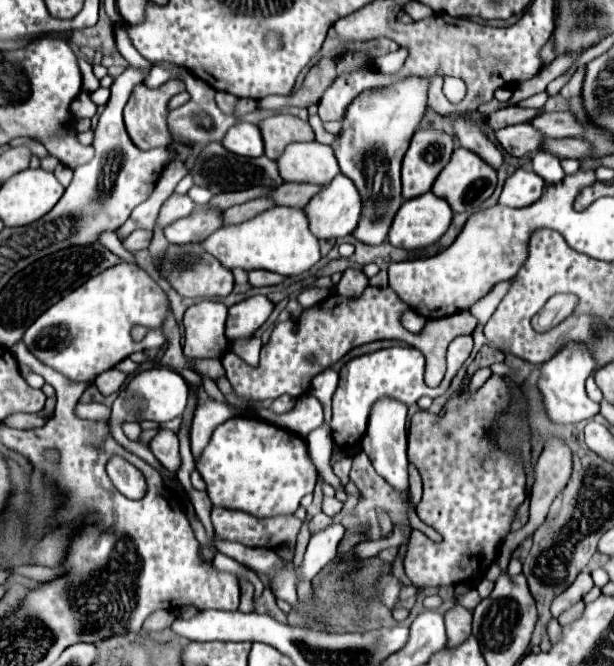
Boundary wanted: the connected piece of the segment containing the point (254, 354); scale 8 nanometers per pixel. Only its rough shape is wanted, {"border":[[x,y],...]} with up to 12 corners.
{"border":[[240,338],[232,350],[248,364],[258,364],[262,340]]}

